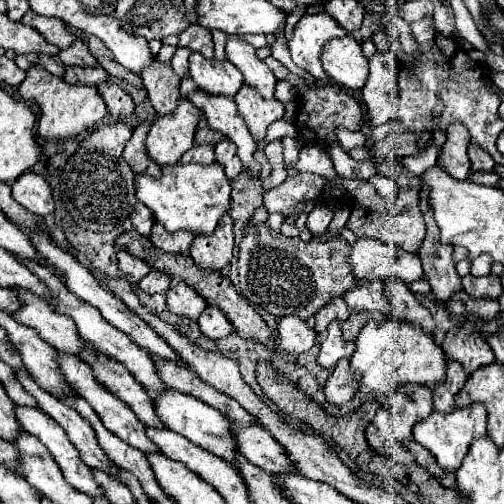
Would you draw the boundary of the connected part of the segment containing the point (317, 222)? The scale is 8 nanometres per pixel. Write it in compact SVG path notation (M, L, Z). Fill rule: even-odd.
M316 205L310 213L308 213L308 229L310 233L324 233L328 223L332 219L332 211L326 205Z

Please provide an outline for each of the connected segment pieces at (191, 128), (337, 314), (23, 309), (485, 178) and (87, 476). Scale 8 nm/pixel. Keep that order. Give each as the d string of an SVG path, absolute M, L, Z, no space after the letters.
M180 99L174 113L158 117L146 137L146 153L160 167L176 163L192 145L200 111L188 101Z
M336 297L332 299L324 309L320 309L320 313L316 313L316 325L314 325L314 331L318 335L324 335L328 325L332 321L346 321L346 317L350 317L350 311L348 311L348 305L344 303L342 297Z
M12 289L20 297L20 309L12 313L14 321L20 321L22 325L28 325L48 341L54 349L60 353L74 353L82 351L84 341L78 337L76 325L70 317L54 313L50 305L42 299L36 297L34 293L28 293L28 289Z
M494 171L492 173L472 173L470 179L476 183L482 183L482 185L490 185L490 187L496 187L500 181L500 177Z
M14 403L14 415L24 431L32 433L48 447L48 451L52 453L52 459L60 465L64 479L72 487L88 495L102 495L102 489L94 483L88 465L84 465L84 461L76 453L76 447L68 441L68 437L64 435L60 425L52 421L52 417L48 417L38 407L28 407L18 403Z

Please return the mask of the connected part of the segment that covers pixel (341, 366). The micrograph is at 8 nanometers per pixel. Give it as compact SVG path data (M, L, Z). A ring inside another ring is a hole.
M340 359L332 371L332 375L328 377L326 385L324 385L324 395L326 395L326 401L330 405L344 405L350 401L352 393L356 389L356 381L352 379L350 375L350 369L348 369L348 359Z

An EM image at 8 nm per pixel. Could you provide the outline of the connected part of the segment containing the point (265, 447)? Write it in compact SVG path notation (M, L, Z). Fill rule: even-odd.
M236 425L240 429L240 453L256 467L272 471L294 471L284 449L260 425Z

